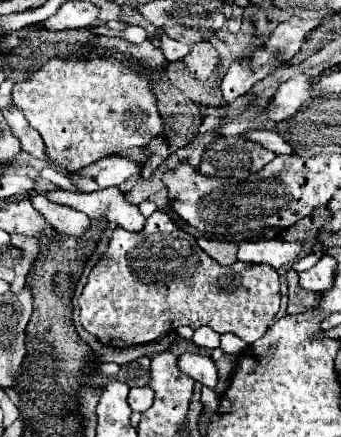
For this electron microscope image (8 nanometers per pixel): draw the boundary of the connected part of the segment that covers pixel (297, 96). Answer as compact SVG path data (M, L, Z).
M296 74L288 82L280 84L280 88L274 92L264 116L274 122L290 118L302 104L306 104L310 100L310 96L306 94L306 86L310 86L310 82L314 82L314 78Z

